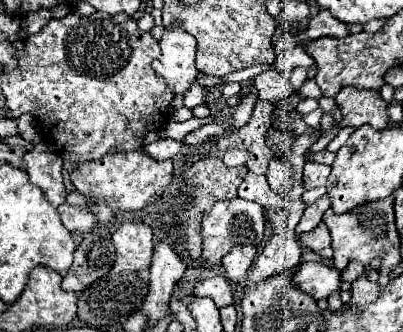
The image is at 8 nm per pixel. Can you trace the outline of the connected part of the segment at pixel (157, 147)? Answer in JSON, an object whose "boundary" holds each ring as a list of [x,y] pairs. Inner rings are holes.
{"boundary":[[[160,138],[156,142],[142,144],[142,150],[146,154],[150,154],[154,160],[168,160],[180,150],[180,142],[172,140],[172,138]]]}

